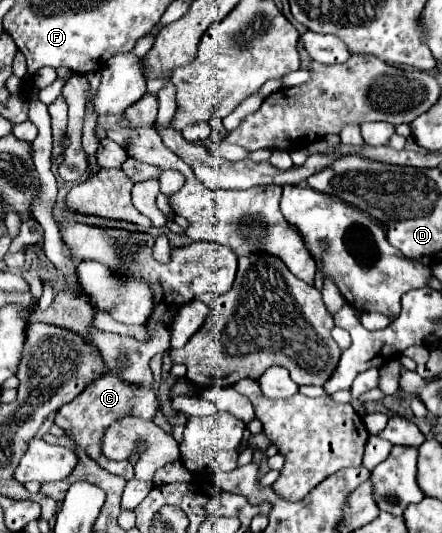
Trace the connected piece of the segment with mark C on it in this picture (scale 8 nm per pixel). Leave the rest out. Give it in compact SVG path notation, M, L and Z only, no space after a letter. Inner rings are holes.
M107 370L105 374L97 376L73 402L61 406L55 414L55 424L61 426L63 430L71 430L73 438L77 438L77 444L81 444L85 448L85 452L91 458L97 458L97 462L101 462L101 466L110 473L121 476L129 481L133 478L133 464L129 460L109 460L103 456L101 452L101 440L105 430L115 424L117 420L121 420L123 416L137 416L137 418L147 418L153 420L157 414L157 398L155 392L149 390L149 386L131 386L129 382L125 382L123 378L119 378L117 372Z

